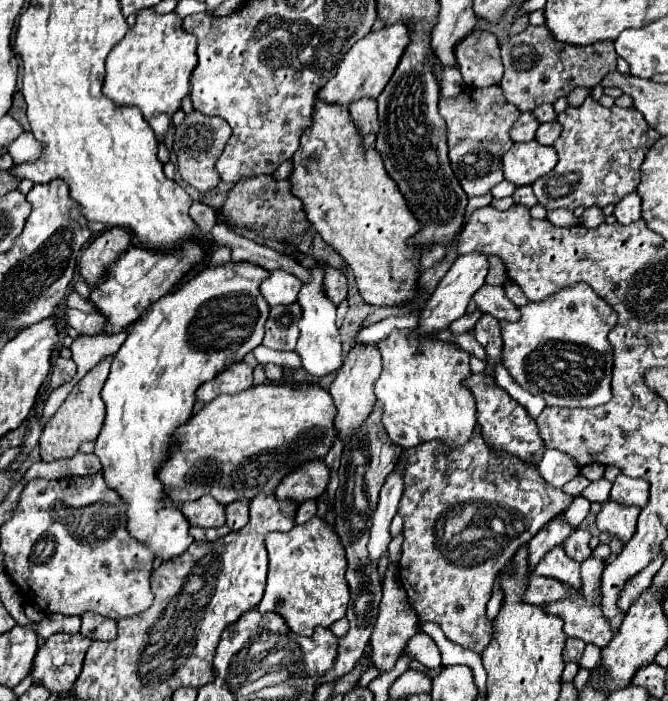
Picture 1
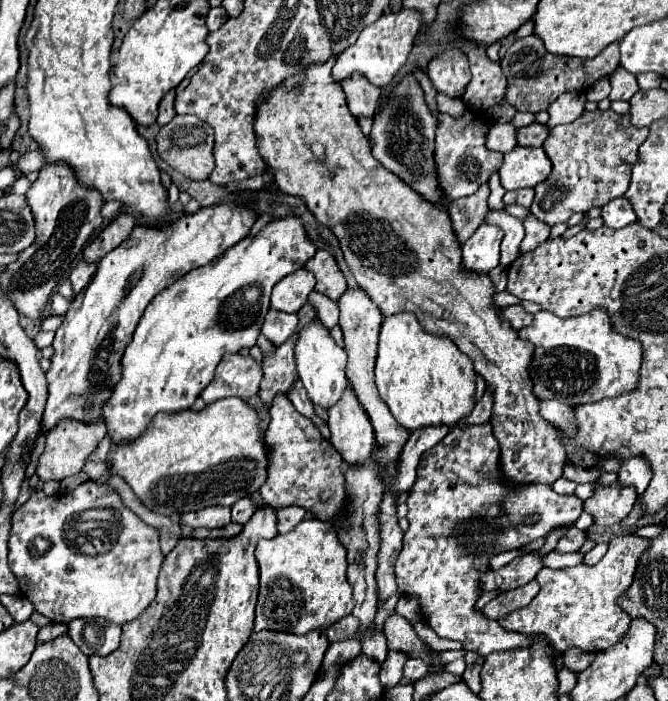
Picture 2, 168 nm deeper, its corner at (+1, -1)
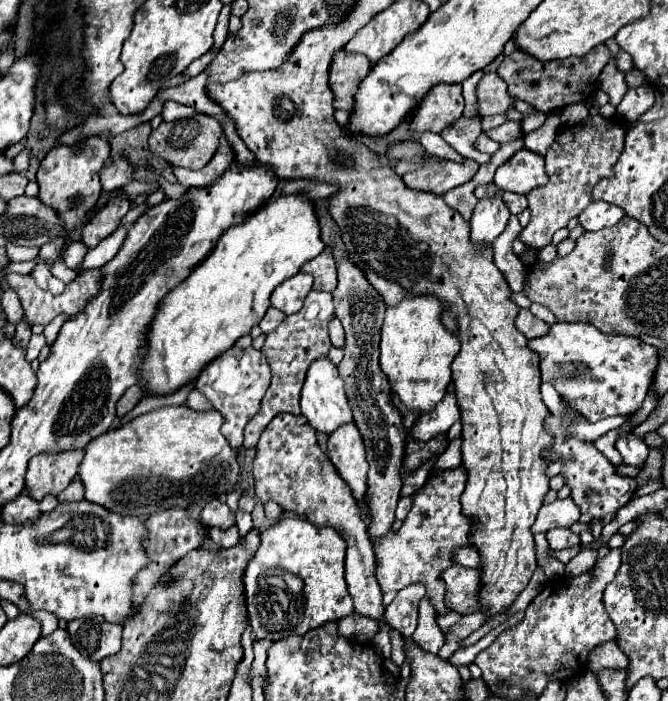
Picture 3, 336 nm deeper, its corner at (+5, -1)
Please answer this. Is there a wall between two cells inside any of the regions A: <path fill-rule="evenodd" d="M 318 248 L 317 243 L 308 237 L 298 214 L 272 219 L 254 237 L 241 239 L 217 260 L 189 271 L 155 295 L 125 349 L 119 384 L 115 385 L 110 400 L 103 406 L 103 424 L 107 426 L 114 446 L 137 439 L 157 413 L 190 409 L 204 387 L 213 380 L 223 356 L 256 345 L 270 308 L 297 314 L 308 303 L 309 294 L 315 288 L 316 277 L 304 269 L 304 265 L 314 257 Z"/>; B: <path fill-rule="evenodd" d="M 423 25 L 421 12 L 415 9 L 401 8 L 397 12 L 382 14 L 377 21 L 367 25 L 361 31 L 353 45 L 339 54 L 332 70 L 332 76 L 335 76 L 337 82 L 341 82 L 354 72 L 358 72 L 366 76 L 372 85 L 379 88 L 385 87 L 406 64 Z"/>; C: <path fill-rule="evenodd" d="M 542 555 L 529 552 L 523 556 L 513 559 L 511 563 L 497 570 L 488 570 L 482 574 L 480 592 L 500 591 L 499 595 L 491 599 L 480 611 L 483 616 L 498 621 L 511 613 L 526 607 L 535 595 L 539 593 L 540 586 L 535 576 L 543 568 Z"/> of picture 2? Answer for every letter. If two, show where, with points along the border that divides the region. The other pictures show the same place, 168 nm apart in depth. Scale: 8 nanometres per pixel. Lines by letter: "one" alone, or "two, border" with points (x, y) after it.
A: two, border (303, 268), (298, 268), (287, 274), (271, 289), (269, 296), (270, 307)
B: one
C: two, border (534, 579), (532, 578), (525, 584), (500, 593)

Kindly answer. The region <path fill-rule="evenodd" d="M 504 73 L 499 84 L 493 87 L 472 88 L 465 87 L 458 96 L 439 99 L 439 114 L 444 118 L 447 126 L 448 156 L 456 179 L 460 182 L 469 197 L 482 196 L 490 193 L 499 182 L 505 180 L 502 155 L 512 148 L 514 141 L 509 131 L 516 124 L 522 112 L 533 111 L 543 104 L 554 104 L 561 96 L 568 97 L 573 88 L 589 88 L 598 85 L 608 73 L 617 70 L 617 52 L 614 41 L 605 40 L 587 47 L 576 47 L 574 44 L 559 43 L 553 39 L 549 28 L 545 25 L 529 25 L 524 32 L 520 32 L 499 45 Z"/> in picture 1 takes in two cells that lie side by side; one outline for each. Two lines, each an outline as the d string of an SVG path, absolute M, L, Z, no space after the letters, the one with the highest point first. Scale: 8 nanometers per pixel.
M529 25L524 32L520 32L499 45L504 73L499 82L504 97L509 104L515 104L522 112L533 111L543 104L554 104L561 96L568 97L573 88L589 88L598 85L608 73L617 70L617 52L614 41L605 40L587 47L576 47L574 44L559 43L553 39L549 28L545 25Z
M495 84L493 87L472 89L465 87L454 98L441 96L439 99L439 114L444 118L447 126L448 156L451 168L456 179L460 182L461 188L469 197L490 193L492 188L505 180L502 155L515 144L509 136L509 131L512 130L513 125L520 118L522 111L516 108L515 104L509 104L504 97L502 88L500 88L499 84Z

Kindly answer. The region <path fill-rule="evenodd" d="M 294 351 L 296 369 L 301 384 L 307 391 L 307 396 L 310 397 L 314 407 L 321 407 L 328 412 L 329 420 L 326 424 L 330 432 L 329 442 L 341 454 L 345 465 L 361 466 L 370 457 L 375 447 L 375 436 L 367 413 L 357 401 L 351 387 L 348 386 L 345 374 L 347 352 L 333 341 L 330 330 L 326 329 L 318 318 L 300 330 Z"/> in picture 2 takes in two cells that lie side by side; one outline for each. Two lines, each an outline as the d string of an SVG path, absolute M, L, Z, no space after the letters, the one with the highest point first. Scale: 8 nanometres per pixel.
M318 318L300 330L294 351L296 369L301 384L307 391L307 396L310 397L314 407L321 407L328 412L332 405L341 400L341 396L348 388L348 379L345 374L347 352L333 341L330 330L326 329Z
M350 386L344 391L341 400L337 404L332 405L328 410L328 425L330 438L328 439L333 448L341 454L345 465L361 466L365 460L370 457L372 450L375 447L375 436L371 421L367 418L367 413L357 401L355 393L353 393Z

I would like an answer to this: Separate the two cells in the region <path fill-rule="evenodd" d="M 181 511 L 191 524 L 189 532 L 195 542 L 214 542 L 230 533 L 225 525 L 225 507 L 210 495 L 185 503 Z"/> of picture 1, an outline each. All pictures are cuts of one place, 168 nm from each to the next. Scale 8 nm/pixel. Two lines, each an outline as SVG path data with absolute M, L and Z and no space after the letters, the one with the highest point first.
M204 495L198 500L187 502L181 507L188 523L200 528L217 528L225 525L225 507L216 503L212 496Z
M191 525L189 532L195 542L214 542L230 533L230 528L222 525L217 528L206 529Z

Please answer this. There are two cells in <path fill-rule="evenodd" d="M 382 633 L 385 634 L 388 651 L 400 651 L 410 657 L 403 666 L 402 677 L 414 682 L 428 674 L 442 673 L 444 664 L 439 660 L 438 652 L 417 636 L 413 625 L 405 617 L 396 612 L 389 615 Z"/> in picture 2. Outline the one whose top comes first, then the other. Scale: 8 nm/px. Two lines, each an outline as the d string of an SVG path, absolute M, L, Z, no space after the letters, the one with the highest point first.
M396 612L389 615L382 633L385 634L388 651L400 651L406 653L408 657L422 659L431 666L429 674L442 673L444 664L439 660L438 652L433 651L417 636L413 625L405 617Z
M410 657L410 659L408 659L408 661L406 661L405 665L403 666L402 677L414 682L421 677L428 676L429 671L431 671L431 666L427 665L425 661L422 659Z

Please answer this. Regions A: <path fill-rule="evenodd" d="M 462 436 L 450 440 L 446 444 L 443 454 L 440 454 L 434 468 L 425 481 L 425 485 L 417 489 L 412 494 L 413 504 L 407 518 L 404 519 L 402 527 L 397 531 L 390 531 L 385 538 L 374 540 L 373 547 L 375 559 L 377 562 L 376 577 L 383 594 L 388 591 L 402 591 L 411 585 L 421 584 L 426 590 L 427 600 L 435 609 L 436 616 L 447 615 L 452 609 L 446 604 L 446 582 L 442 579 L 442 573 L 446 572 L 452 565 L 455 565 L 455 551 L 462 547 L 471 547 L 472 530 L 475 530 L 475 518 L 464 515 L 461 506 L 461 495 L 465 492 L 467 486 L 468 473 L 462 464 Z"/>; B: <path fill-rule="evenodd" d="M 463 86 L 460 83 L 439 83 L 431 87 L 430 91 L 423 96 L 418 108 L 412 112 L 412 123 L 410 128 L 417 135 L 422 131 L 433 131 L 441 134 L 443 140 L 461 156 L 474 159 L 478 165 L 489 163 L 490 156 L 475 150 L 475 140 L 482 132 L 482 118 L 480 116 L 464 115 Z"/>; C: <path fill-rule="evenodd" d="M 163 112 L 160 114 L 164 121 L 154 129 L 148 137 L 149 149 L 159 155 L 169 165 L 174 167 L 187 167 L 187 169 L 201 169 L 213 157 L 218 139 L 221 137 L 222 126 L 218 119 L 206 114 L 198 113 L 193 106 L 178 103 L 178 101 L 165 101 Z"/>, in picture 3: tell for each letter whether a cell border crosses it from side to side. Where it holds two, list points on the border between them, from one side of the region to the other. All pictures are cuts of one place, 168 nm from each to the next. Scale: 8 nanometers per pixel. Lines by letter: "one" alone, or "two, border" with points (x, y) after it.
A: two, border (461, 464), (452, 468), (433, 469)
B: two, border (463, 114), (451, 123), (439, 133)
C: two, border (198, 114), (181, 117), (164, 121)

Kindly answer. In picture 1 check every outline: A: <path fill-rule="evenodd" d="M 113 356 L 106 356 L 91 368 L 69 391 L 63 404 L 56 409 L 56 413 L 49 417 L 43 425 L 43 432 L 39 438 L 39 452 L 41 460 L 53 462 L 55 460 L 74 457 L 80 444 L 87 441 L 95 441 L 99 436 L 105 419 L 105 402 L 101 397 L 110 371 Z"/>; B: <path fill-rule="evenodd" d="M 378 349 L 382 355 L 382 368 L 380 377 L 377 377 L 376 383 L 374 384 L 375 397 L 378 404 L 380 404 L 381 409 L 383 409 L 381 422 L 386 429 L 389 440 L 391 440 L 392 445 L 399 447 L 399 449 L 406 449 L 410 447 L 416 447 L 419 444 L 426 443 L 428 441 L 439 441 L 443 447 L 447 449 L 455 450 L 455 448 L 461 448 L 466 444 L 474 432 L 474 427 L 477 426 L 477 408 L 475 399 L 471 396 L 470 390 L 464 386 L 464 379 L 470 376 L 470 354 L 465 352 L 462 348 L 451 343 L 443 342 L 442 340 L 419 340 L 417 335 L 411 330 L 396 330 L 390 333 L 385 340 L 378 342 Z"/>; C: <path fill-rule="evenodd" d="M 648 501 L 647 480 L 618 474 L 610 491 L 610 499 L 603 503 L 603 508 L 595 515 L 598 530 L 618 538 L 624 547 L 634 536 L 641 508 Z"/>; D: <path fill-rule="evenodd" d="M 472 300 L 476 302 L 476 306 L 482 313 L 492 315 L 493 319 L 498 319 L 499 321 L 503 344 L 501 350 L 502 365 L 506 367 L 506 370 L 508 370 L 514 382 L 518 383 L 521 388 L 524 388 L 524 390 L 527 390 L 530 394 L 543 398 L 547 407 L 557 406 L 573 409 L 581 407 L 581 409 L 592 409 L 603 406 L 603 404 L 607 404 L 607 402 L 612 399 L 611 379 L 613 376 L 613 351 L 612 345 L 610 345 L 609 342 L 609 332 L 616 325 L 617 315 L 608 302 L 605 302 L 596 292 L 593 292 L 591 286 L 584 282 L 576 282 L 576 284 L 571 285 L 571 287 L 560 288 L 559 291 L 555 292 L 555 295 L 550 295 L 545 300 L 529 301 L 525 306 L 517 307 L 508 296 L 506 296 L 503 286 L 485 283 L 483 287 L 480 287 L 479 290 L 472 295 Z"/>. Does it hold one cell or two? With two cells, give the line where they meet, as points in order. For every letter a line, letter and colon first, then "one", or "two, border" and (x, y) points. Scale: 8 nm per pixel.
A: one
B: one
C: two, border (608, 499), (623, 505), (635, 505), (640, 508)
D: two, border (519, 307), (518, 319), (512, 321), (502, 318), (498, 320)

